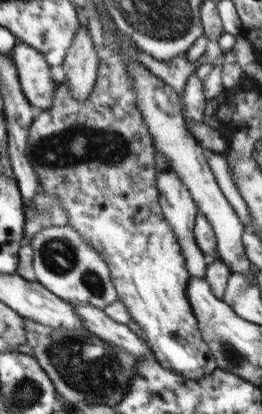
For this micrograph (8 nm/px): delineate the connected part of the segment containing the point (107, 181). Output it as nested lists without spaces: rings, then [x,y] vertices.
[[[117,52],[104,53],[96,85],[86,102],[75,102],[67,84],[61,82],[49,111],[34,119],[29,129],[25,155],[41,182],[43,195],[55,194],[66,211],[68,225],[75,227],[85,242],[108,265],[118,299],[145,332],[155,359],[164,367],[191,380],[201,380],[217,368],[210,347],[202,338],[186,289],[190,280],[181,246],[164,218],[156,185],[153,140],[137,108],[132,81]]]

